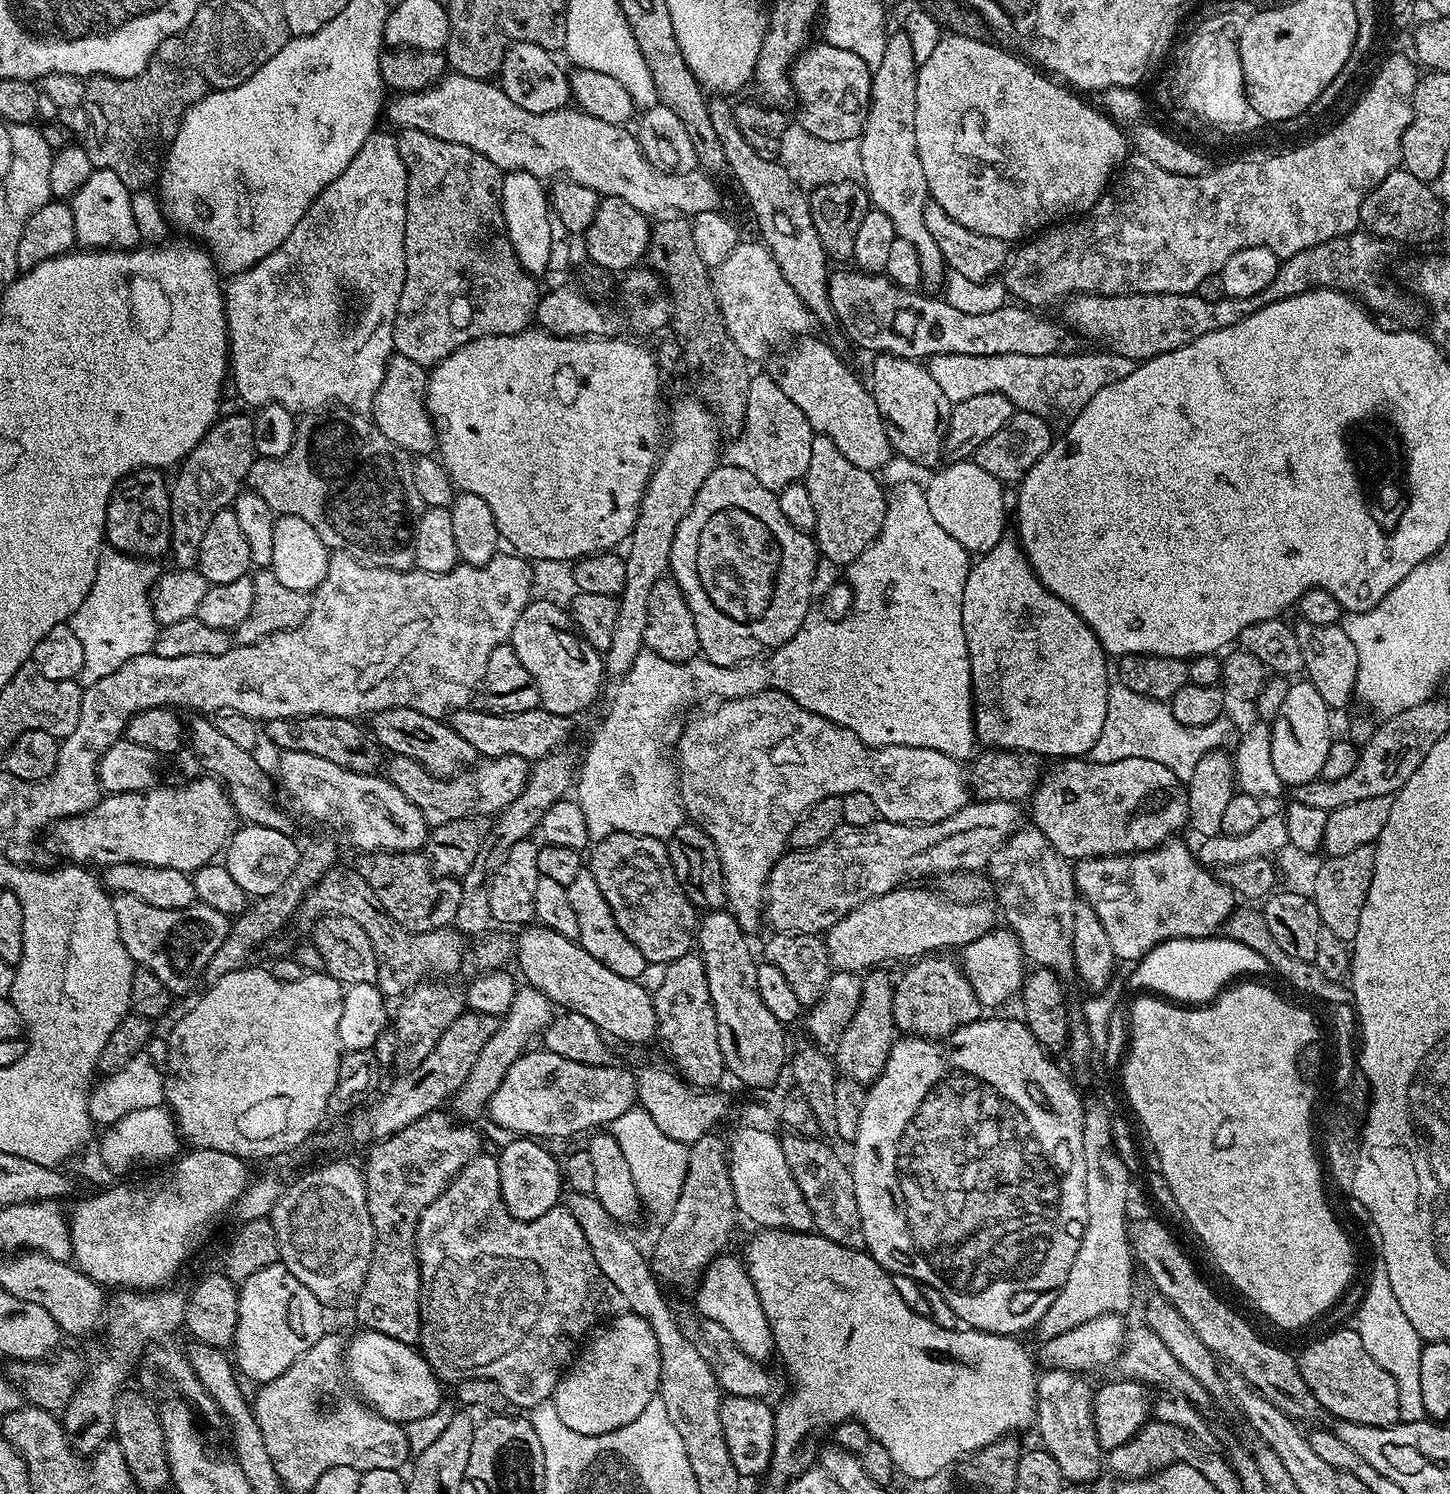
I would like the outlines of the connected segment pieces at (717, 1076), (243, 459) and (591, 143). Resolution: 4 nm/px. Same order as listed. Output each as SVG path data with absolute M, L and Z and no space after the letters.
M689 954L672 961L663 969L664 977L660 980L652 996L652 1005L656 1007L656 1023L659 1035L668 1039L672 1052L676 1055L675 1071L682 1077L685 1085L697 1090L712 1090L720 1079L726 1076L721 1047L718 1044L718 1019L715 1017L714 1002L707 985L707 972L703 959L699 955Z
M221 415L202 442L183 461L184 470L171 485L172 494L172 542L170 556L176 559L175 567L196 568L200 558L202 538L210 518L221 508L231 505L242 490L248 471L256 456L256 425L253 417Z
M448 74L436 81L435 84L424 88L420 92L406 92L395 97L396 101L389 103L386 108L386 116L396 123L397 129L413 128L414 130L422 130L429 132L431 136L437 136L448 142L461 144L462 146L470 146L470 150L478 150L478 154L482 154L486 158L490 158L490 162L494 162L494 166L498 166L505 173L510 172L529 172L541 178L549 178L548 176L556 176L567 178L571 183L581 184L582 186L590 186L590 190L600 193L601 197L613 196L614 198L622 198L622 202L630 202L630 206L634 206L634 210L638 210L642 215L649 218L691 218L697 216L700 212L717 211L720 196L716 193L716 184L707 176L703 170L694 172L659 172L649 160L642 154L642 150L638 146L635 135L627 127L621 125L611 125L610 122L592 117L590 114L583 112L576 106L565 106L554 110L553 112L543 112L542 114L534 114L530 110L522 110L522 106L518 106L518 102L510 102L510 98L506 98L504 89L499 83L489 82L488 80L475 80L469 76L459 74Z

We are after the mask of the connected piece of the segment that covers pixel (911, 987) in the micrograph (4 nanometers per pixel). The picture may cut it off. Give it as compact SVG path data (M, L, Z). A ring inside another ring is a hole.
M925 955L909 963L912 965L901 974L900 980L898 976L892 990L892 1013L897 1033L908 1038L940 1042L965 1024L981 1019L982 1005L970 986L965 969L944 956L947 955Z

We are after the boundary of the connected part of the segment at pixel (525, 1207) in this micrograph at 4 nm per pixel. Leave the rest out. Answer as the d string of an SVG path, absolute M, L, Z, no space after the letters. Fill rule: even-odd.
M512 1138L496 1156L500 1175L500 1197L513 1220L537 1220L562 1200L562 1164L536 1138Z

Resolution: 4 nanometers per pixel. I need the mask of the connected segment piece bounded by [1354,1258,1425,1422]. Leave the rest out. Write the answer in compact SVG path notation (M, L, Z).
M1373 1259L1372 1277L1366 1281L1364 1297L1356 1308L1354 1327L1358 1338L1362 1338L1362 1346L1366 1346L1366 1354L1394 1378L1394 1386L1398 1388L1398 1410L1403 1422L1418 1422L1425 1419L1422 1406L1422 1388L1418 1374L1422 1374L1422 1350L1424 1344L1418 1330L1410 1326L1410 1318L1402 1314L1402 1306L1398 1306L1398 1298L1394 1298L1394 1290L1390 1290L1390 1278L1386 1274L1386 1262Z

